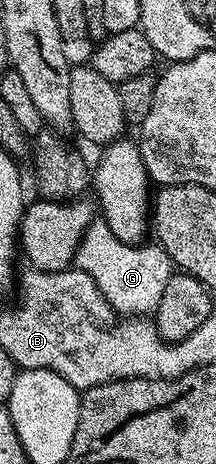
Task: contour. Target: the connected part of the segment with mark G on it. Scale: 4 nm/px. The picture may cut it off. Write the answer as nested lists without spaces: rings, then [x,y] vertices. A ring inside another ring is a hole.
[[[95,219],[89,223],[77,247],[75,268],[94,279],[117,314],[122,315],[126,309],[140,309],[144,315],[155,314],[162,299],[162,291],[166,291],[166,283],[173,275],[174,266],[168,252],[160,248],[159,244],[146,244],[127,245],[110,231],[103,219]]]

